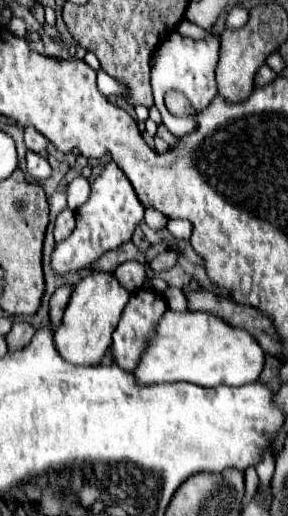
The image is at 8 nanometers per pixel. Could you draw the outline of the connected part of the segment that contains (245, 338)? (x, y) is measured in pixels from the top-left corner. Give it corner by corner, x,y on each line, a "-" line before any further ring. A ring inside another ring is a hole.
167,310
161,316
161,322
155,326
155,336
149,338
141,360
133,368
133,376
137,378
137,384
161,384
161,382
191,382
197,386
241,386
255,382
263,370
263,350
255,342
251,334
245,330
233,328
225,324
219,318
213,318
205,312
175,312

